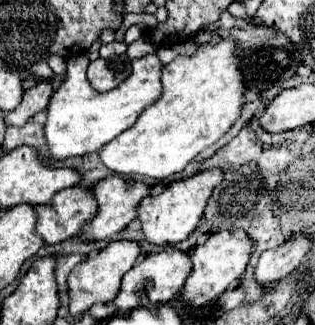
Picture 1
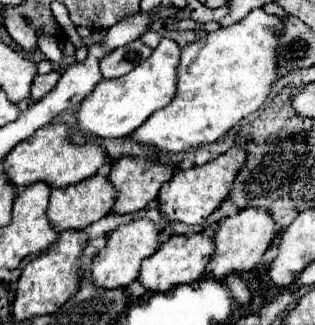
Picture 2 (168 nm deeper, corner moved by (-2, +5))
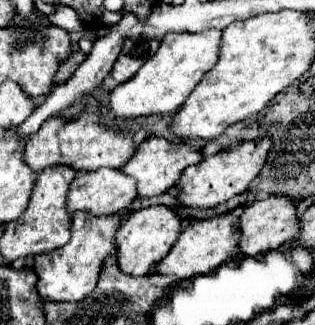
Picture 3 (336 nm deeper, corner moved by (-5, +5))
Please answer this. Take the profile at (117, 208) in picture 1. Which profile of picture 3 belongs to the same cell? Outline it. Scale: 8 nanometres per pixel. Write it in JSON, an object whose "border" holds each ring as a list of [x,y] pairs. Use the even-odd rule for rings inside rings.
{"border":[[[146,138],[134,152],[134,156],[120,168],[124,174],[136,178],[136,188],[138,188],[138,196],[140,198],[152,198],[152,196],[158,196],[158,194],[164,194],[168,188],[172,188],[182,170],[192,166],[192,164],[198,164],[202,160],[202,154],[186,144],[174,144],[174,142],[168,142],[166,138]]]}

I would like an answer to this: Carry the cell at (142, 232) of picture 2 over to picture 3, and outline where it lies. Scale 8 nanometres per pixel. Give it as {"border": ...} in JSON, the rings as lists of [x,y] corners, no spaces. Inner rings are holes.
{"border":[[[148,206],[128,214],[116,232],[116,258],[118,268],[130,276],[144,276],[158,264],[172,248],[180,234],[180,218],[166,206]]]}

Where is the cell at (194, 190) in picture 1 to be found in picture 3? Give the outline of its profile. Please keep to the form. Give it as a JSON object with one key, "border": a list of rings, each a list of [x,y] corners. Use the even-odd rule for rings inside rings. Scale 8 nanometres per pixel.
{"border":[[[270,138],[248,140],[248,142],[240,142],[232,150],[222,150],[210,158],[204,158],[202,162],[198,162],[194,166],[188,166],[178,180],[178,188],[180,188],[178,202],[188,208],[212,210],[218,204],[230,200],[232,196],[242,194],[248,188],[248,184],[258,176],[260,166],[264,166],[264,158],[266,158],[270,146],[272,146]]]}

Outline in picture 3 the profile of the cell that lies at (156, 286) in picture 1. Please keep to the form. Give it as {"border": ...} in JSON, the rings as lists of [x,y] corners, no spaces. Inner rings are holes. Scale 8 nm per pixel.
{"border":[[[222,214],[222,216],[208,218],[208,220],[194,220],[180,232],[170,254],[164,260],[160,260],[154,268],[158,274],[176,276],[178,280],[188,280],[200,274],[210,274],[220,264],[224,264],[230,258],[230,254],[236,250],[238,236],[240,236],[238,218],[234,218],[232,214]]]}

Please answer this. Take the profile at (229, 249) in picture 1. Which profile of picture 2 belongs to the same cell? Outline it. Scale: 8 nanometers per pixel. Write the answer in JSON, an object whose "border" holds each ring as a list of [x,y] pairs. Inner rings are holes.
{"border":[[[245,208],[235,216],[225,218],[215,234],[215,254],[213,254],[213,276],[223,280],[231,272],[247,272],[255,268],[263,254],[267,252],[273,236],[277,234],[275,222],[267,210],[261,208]]]}

